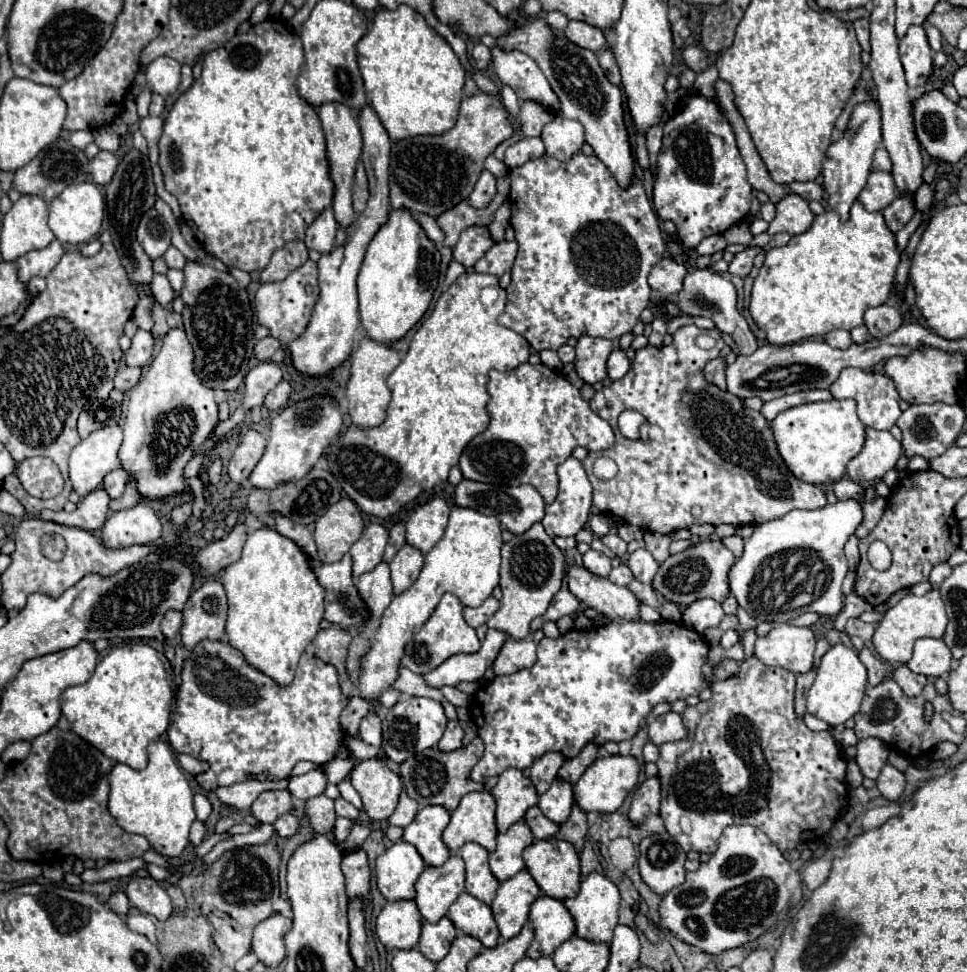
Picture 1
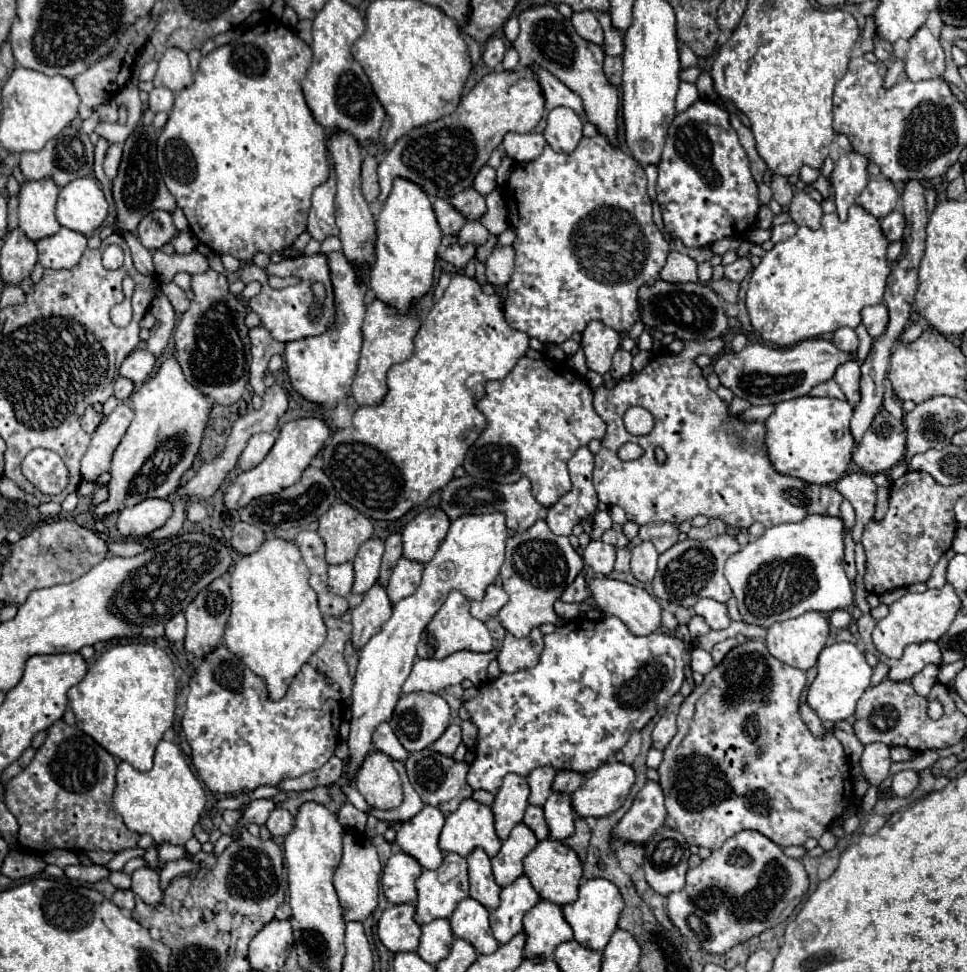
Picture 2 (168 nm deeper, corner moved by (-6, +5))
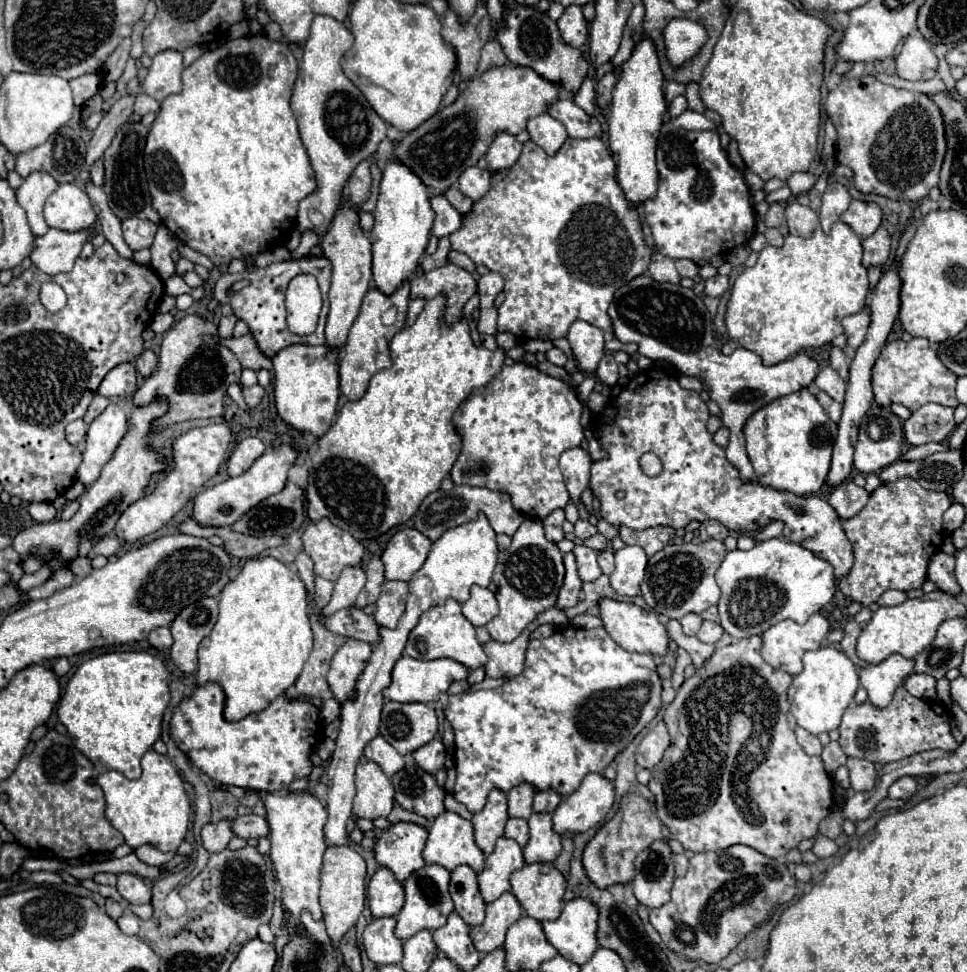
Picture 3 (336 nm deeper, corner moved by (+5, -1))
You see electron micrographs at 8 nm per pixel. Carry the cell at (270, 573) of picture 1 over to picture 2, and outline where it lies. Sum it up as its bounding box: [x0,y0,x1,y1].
[223,538,325,700]

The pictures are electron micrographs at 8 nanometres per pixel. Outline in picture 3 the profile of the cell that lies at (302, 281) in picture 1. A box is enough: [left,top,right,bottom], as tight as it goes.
[214,256,330,358]

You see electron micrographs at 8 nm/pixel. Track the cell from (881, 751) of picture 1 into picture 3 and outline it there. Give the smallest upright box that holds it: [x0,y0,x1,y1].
[846,758,876,792]

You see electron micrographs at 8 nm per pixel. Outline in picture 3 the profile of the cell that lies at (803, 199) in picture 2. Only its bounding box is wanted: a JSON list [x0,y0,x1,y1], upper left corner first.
[786,200,820,238]

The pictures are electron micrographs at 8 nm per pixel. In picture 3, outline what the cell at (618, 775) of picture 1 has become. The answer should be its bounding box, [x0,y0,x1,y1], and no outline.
[552,774,614,834]

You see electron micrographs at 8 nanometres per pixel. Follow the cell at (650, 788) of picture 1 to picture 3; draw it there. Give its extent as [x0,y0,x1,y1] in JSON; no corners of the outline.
[582,792,664,888]

